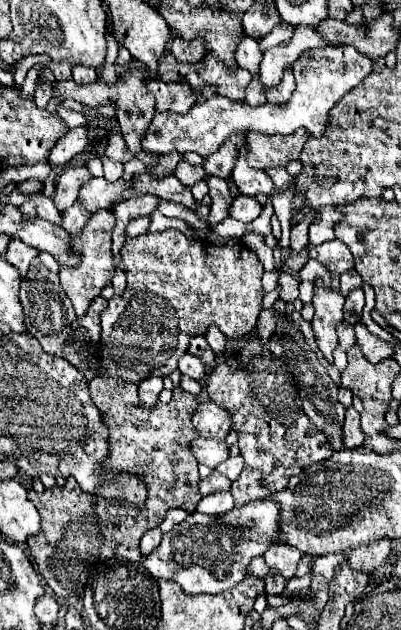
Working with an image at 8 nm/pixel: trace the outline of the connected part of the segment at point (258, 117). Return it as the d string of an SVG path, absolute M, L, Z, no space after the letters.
M336 46L336 48L314 48L306 50L294 62L294 76L296 76L296 90L288 104L274 106L264 104L258 108L250 108L246 102L232 102L222 96L214 100L198 102L186 114L172 114L172 112L158 112L148 130L142 136L142 150L154 154L168 154L168 152L198 152L200 156L210 156L216 152L230 134L236 132L262 132L262 134L292 134L300 128L308 130L312 136L322 136L328 124L328 112L334 104L352 88L356 88L368 74L372 72L372 60L360 54L354 46Z

